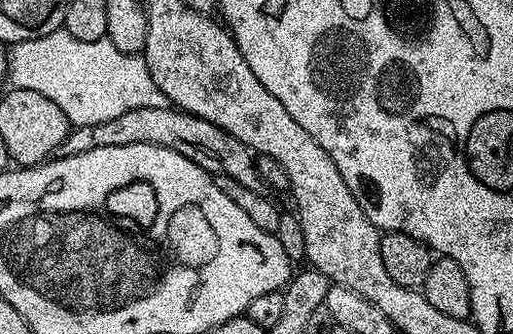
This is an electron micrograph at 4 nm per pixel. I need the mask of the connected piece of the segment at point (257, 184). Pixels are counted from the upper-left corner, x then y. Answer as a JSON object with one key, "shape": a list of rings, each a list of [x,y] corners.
{"shape":[[[171,104],[166,107],[139,107],[96,126],[69,128],[66,139],[62,139],[62,143],[56,148],[55,156],[86,155],[86,151],[94,151],[98,147],[130,147],[130,143],[146,143],[178,151],[178,155],[186,155],[190,163],[198,163],[198,167],[202,167],[207,173],[238,179],[242,187],[250,187],[250,191],[255,193],[265,188],[264,181],[258,175],[256,157],[247,145],[234,139],[234,135],[222,131],[222,127],[198,115],[190,115]]]}

